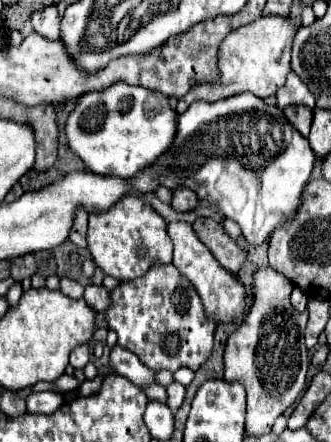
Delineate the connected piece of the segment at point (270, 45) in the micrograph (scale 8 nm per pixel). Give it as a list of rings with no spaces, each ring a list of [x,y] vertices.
[[[260,16],[258,20],[232,30],[220,46],[220,82],[200,84],[178,100],[178,114],[182,114],[192,102],[206,100],[216,102],[240,92],[254,92],[256,96],[272,96],[284,84],[290,72],[290,48],[298,26],[290,16]]]

